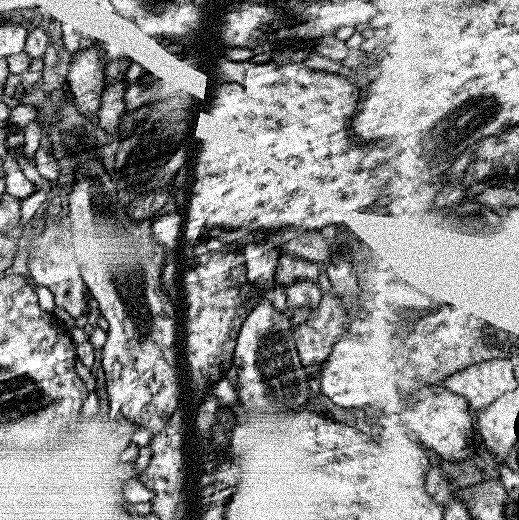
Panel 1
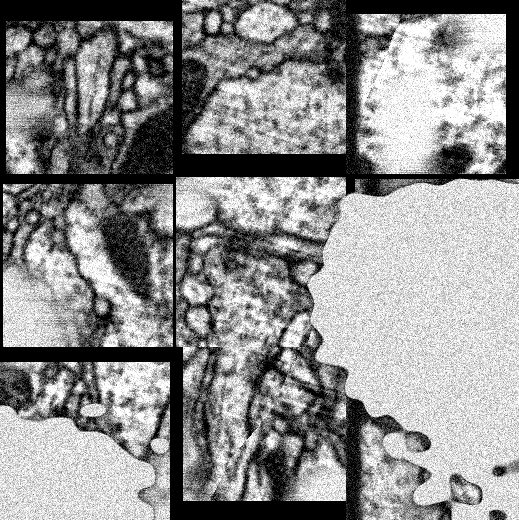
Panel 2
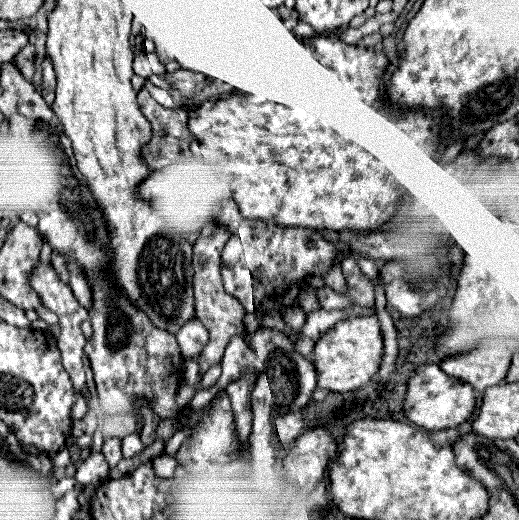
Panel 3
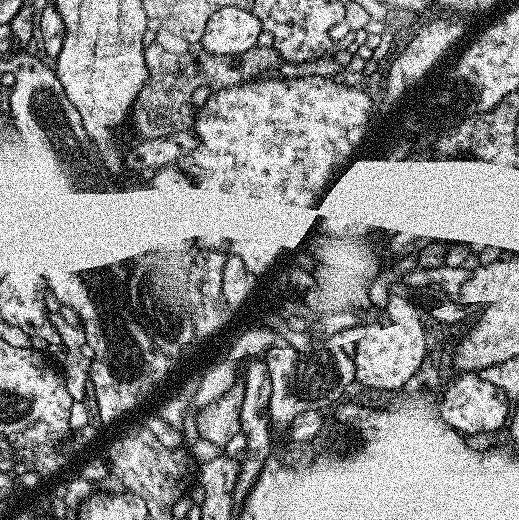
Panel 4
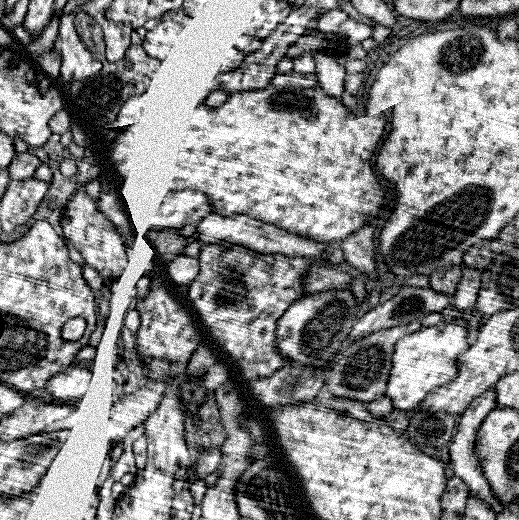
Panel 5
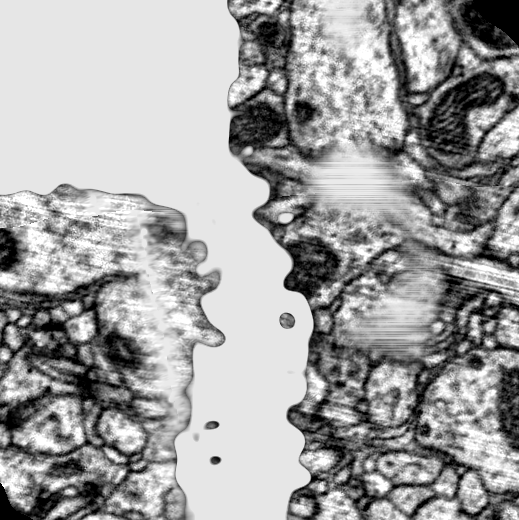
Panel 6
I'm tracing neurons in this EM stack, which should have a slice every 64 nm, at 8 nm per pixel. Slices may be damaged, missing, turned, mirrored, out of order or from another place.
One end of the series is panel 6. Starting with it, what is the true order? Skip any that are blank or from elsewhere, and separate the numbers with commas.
6, 5, 2, 1, 4, 3

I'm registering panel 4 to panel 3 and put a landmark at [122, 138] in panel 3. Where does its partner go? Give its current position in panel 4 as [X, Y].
[125, 99]

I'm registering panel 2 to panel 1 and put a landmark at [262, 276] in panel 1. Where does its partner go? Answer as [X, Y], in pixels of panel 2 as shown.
[301, 282]

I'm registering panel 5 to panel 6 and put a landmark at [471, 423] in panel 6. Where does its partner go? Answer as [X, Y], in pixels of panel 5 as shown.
[28, 287]

